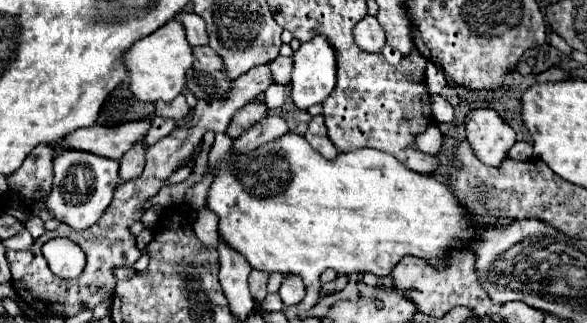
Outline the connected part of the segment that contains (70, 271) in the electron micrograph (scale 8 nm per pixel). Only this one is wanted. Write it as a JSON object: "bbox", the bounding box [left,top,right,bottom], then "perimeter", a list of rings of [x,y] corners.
{"bbox":[42,238,86,278],"perimeter":[[[54,238],[42,246],[50,270],[60,278],[78,278],[86,264],[81,248],[68,238]]]}

